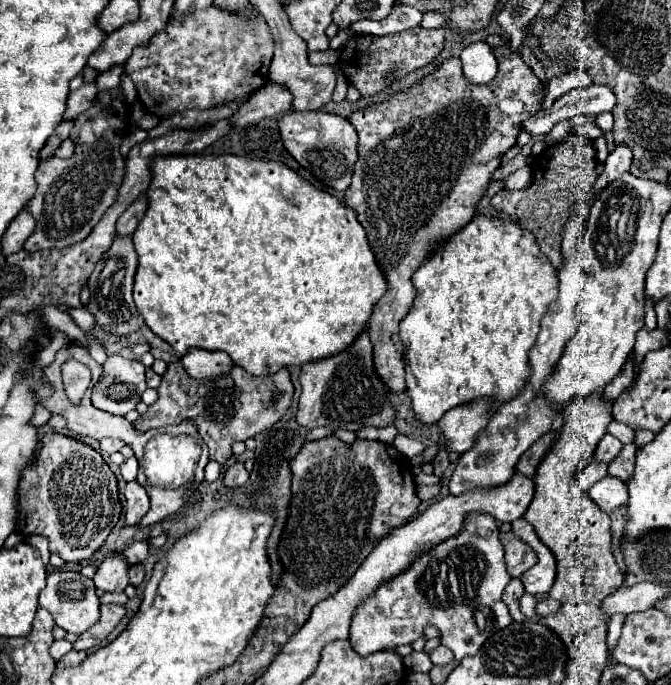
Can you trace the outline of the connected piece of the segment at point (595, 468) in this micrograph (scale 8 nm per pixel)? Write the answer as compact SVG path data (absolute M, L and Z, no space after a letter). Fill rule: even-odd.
M591 462L591 466L585 466L585 470L579 470L577 480L581 490L589 490L593 484L597 484L599 480L607 478L607 466L603 466L601 462Z

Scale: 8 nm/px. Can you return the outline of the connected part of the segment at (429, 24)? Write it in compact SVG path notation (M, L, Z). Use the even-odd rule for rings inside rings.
M425 12L425 18L421 20L423 28L443 28L445 14L443 12Z

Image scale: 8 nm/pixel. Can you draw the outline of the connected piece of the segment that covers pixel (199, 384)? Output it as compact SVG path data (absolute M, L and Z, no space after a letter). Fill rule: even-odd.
M181 362L169 364L167 372L161 378L159 398L149 410L137 418L135 428L139 432L151 428L163 428L167 424L179 424L189 420L197 426L203 442L209 448L209 460L219 462L221 466L231 458L231 444L237 440L247 440L283 418L289 410L293 398L293 384L289 378L289 370L281 368L269 376L253 376L241 366L233 366L227 374L195 380L191 378Z

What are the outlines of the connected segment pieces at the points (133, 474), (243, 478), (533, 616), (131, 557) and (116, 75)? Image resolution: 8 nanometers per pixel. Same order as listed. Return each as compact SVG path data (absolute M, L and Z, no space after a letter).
M135 456L127 458L123 464L121 464L121 476L129 482L129 480L135 480L137 478L137 468L139 468L139 462Z
M237 460L235 464L231 464L231 466L227 468L225 476L223 476L223 480L225 480L227 486L241 486L241 484L247 482L247 478L249 478L249 472L245 470L243 462L239 462L239 460Z
M525 594L525 598L521 600L521 612L523 612L523 616L529 618L529 620L533 620L533 622L539 620L539 614L535 612L535 604L537 604L537 600L531 594Z
M133 542L131 546L125 548L123 554L125 554L125 558L127 558L129 564L141 564L147 558L147 550L149 550L147 542Z
M113 66L111 70L99 74L97 76L97 82L95 82L97 88L99 88L99 92L111 92L111 90L115 90L119 86L121 74L123 74L123 68L121 66Z

